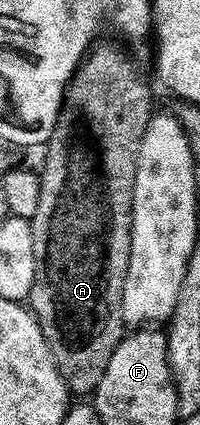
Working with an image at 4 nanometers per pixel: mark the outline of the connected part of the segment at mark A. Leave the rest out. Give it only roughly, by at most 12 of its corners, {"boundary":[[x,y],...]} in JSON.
{"boundary":[[98,42],[40,168],[27,307],[77,397],[127,334],[137,63]]}

